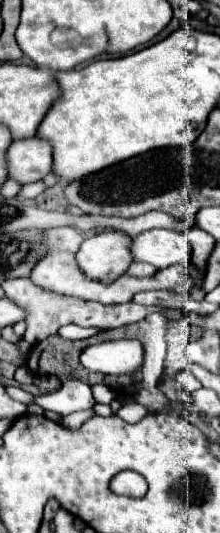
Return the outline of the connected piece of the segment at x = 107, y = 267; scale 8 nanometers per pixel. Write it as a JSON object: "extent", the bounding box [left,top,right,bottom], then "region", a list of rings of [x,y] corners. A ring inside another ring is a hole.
{"extent":[75,231,133,283],"region":[[[103,231],[85,239],[75,257],[87,277],[105,283],[113,281],[133,263],[131,235],[123,231]]]}

